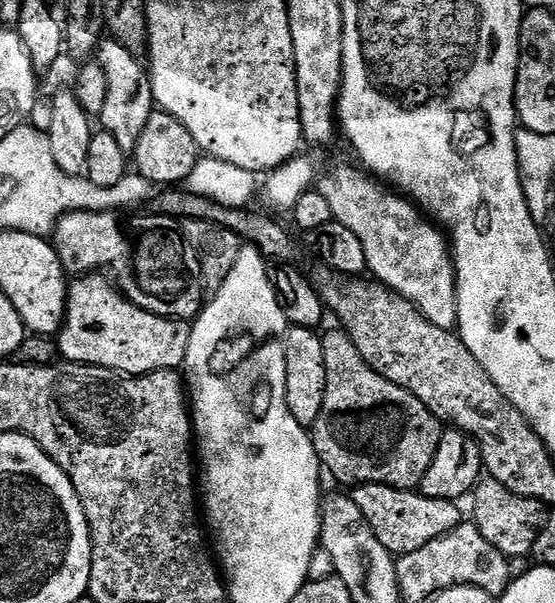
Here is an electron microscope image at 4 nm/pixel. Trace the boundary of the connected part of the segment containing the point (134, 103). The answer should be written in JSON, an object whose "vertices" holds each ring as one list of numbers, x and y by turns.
{"vertices":[[104,40,99,43,97,61,105,72,105,80,109,84,109,92,105,95,105,108,97,116,102,129,109,132,109,136,117,139,117,144,128,154,134,155,137,140,141,140,141,132,145,132,145,124,149,124,149,116,155,113,157,107,151,76,146,65,139,63,140,59,129,52,119,42]]}

